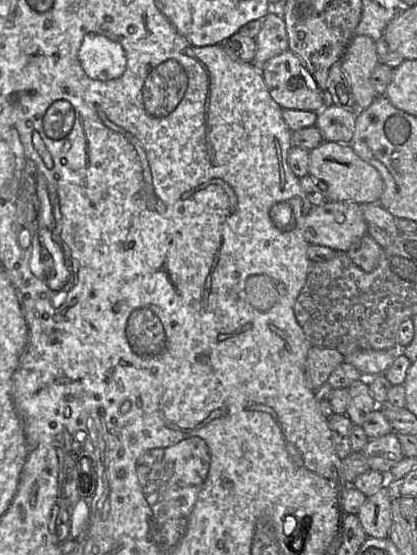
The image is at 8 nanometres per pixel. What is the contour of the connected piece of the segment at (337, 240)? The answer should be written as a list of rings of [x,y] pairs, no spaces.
[[[326,201],[323,205],[313,206],[303,218],[299,227],[304,238],[311,245],[322,245],[336,252],[347,252],[350,246],[367,234],[368,227],[364,219],[362,206],[355,202]]]

